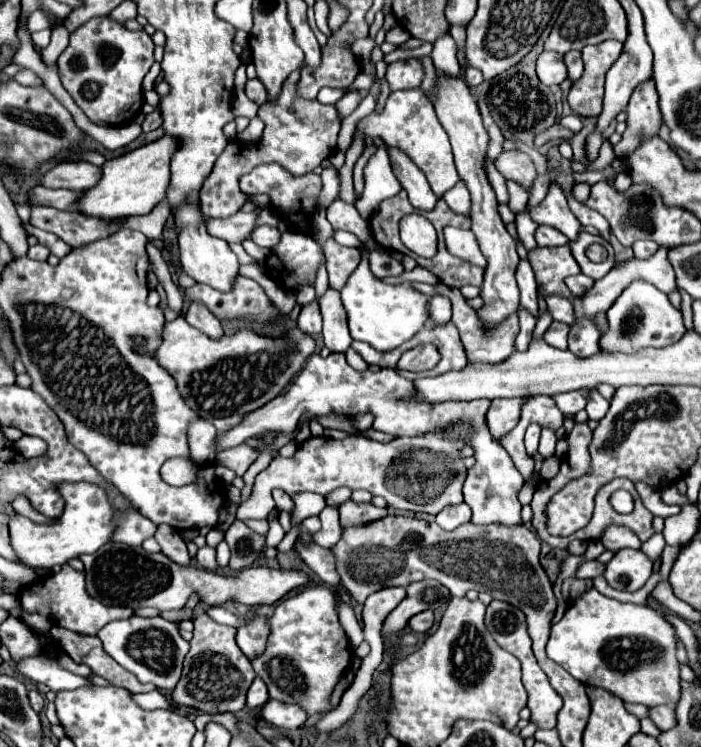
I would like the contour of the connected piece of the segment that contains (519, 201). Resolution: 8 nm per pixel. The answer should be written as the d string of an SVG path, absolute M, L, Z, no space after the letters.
M508 180L506 182L509 193L508 206L514 214L520 213L525 209L529 199L529 194L518 183Z

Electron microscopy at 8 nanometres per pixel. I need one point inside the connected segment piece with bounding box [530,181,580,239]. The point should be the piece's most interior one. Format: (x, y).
(554, 211)

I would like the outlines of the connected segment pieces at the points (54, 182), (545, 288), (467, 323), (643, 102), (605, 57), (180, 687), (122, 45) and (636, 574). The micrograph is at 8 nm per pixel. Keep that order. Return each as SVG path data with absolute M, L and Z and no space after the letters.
M86 161L78 163L58 163L50 171L46 171L40 179L42 185L54 189L70 189L70 191L84 191L96 185L100 179L100 167L90 165Z
M564 245L564 247L536 247L536 249L528 251L528 261L534 269L536 283L544 297L548 297L548 295L566 297L564 279L580 273L580 267L574 261L568 245Z
M410 283L414 289L426 293L426 295L434 295L434 293L442 293L446 295L450 301L452 301L452 323L458 327L460 331L460 339L462 339L462 345L464 345L464 351L466 351L466 357L470 363L474 361L482 361L482 363L498 363L498 361L504 361L506 357L510 357L516 349L514 349L514 339L518 335L518 317L516 313L506 317L502 323L494 325L494 327L488 327L482 319L478 319L476 311L462 299L460 291L458 289L448 289L446 285L442 287L440 283L438 285L424 285L424 283Z
M648 79L632 93L628 107L626 107L626 131L622 133L622 141L614 145L616 157L626 157L642 141L648 141L652 135L656 137L660 127L664 125L662 113L658 109L658 93L654 81Z
M606 41L598 45L586 45L582 51L584 81L576 81L568 95L568 105L580 117L598 117L604 101L604 75L612 63L620 57L622 43Z
M206 613L194 617L192 623L194 637L190 641L190 651L184 659L182 677L172 691L172 701L176 705L196 707L210 715L242 709L246 705L246 691L256 675L248 657L236 645L236 629L216 623Z
M94 17L86 25L80 25L72 35L68 47L58 57L58 69L64 89L72 95L76 105L86 113L90 121L106 121L110 125L126 125L142 107L142 79L154 63L154 43L150 35L140 31L130 31L112 17Z
M620 549L606 565L606 581L620 591L638 591L652 573L652 561L636 549Z

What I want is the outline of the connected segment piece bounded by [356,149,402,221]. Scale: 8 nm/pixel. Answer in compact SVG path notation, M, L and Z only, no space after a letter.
M378 149L376 155L368 161L364 169L364 179L366 179L364 193L356 201L356 209L366 221L370 221L384 199L390 199L402 191L400 181L392 173L386 149Z

